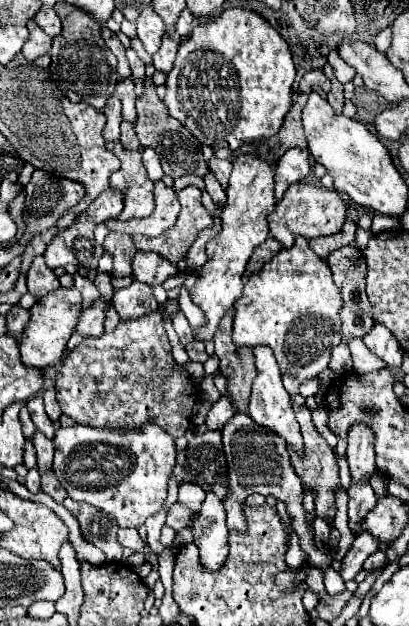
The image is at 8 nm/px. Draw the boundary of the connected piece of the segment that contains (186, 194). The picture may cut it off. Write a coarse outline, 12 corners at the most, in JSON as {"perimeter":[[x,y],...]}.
{"perimeter":[[195,185],[179,191],[181,213],[155,239],[133,235],[137,251],[175,265],[199,231],[213,225]]}

